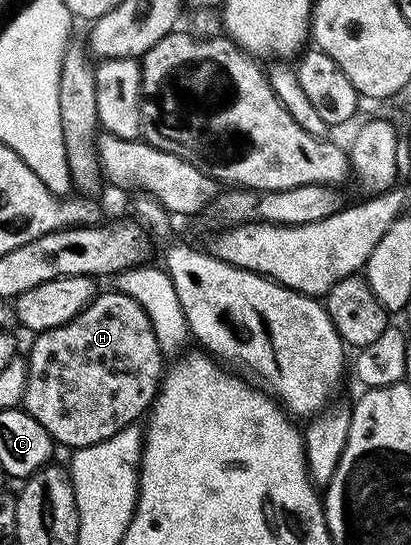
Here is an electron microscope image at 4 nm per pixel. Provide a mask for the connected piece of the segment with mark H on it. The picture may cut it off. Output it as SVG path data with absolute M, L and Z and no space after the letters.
M115 289L101 290L78 317L66 321L66 325L39 332L33 339L36 340L26 354L28 376L22 409L50 433L53 444L61 443L67 449L98 445L98 441L106 441L106 437L114 437L114 433L145 418L160 389L166 357L160 352L162 340L154 333L146 309L134 297Z

